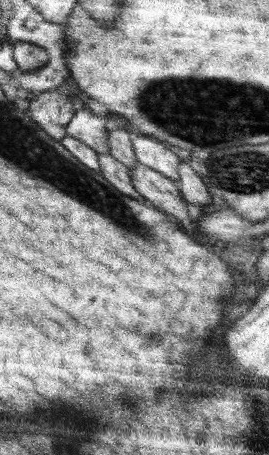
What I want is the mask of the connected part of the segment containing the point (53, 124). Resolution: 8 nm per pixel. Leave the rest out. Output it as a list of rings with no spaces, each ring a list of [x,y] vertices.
[[[52,90],[30,101],[28,113],[48,136],[60,141],[66,137],[66,129],[76,111],[68,96]]]

